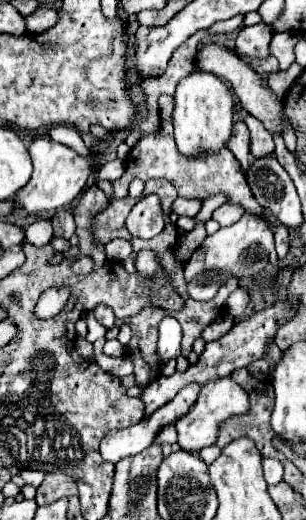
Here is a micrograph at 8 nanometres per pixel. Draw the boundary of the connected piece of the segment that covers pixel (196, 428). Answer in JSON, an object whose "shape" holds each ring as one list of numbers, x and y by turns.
{"shape":[[218,377,216,381,208,381,206,385,202,385,200,397,198,401,190,407,190,411,182,417,176,419,174,427,178,431,178,445,188,451,188,453,198,453,208,445,214,445,216,437,218,437,218,423,238,415,238,413,246,413,248,411,248,393,234,383,230,377]]}

